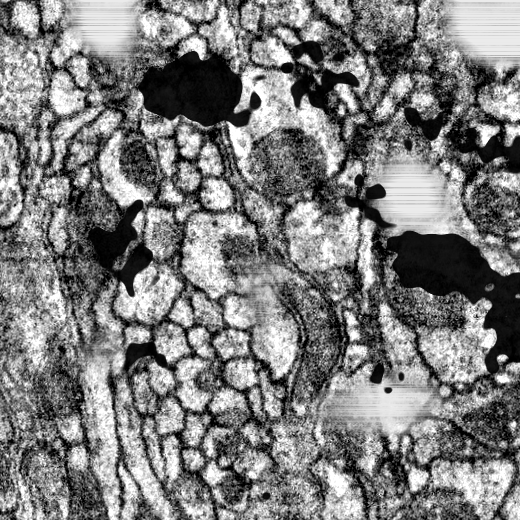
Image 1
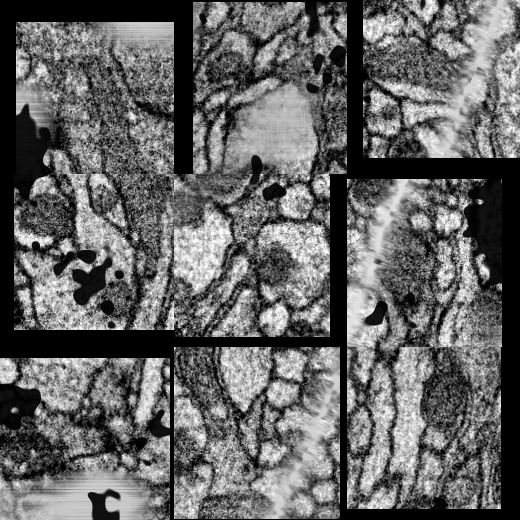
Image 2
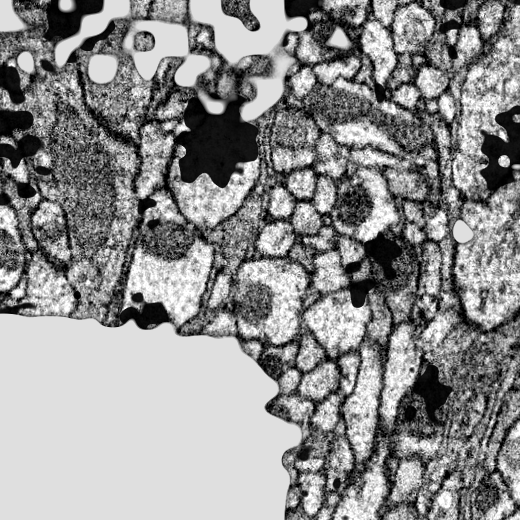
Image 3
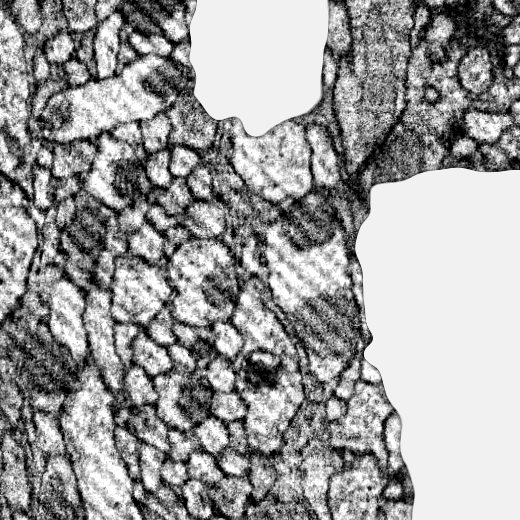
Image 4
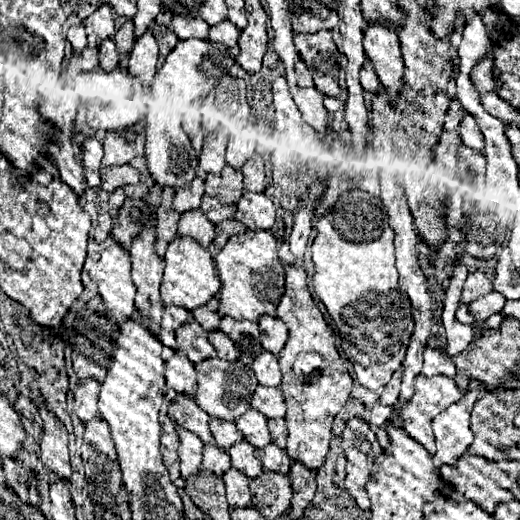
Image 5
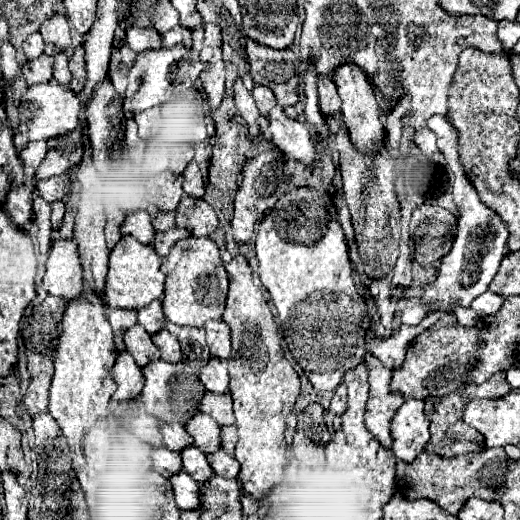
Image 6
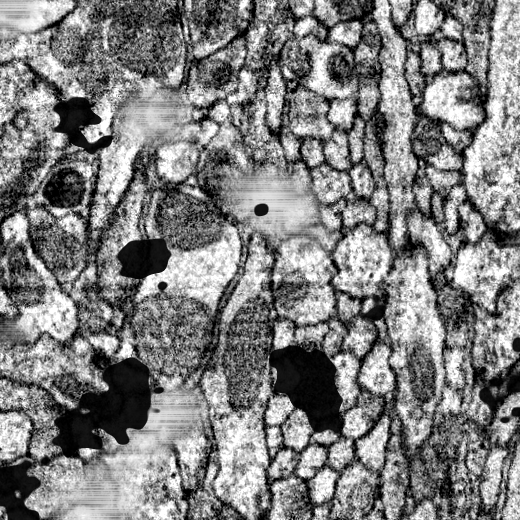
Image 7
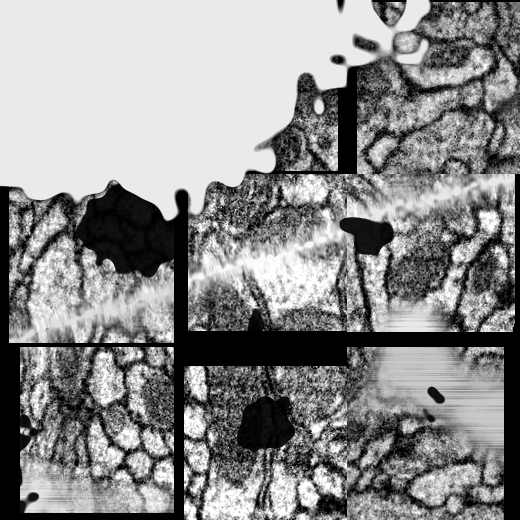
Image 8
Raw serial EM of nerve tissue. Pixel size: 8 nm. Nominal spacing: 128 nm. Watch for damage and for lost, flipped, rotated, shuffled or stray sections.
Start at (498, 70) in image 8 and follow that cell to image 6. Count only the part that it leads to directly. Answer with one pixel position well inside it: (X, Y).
(509, 33)

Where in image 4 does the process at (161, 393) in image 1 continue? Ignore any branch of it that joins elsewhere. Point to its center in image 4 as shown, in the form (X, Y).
(139, 385)

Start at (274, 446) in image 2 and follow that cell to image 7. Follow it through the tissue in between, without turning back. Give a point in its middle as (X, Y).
(285, 460)

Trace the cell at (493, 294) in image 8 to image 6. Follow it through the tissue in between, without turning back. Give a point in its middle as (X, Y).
(484, 100)

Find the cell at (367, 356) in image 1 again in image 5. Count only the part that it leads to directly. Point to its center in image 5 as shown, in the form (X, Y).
(379, 416)

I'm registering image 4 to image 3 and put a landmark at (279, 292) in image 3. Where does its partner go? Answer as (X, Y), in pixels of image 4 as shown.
(200, 274)

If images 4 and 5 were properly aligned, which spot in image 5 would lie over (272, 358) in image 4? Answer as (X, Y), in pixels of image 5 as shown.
(322, 354)

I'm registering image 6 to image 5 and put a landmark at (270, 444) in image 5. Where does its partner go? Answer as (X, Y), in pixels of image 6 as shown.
(224, 449)

